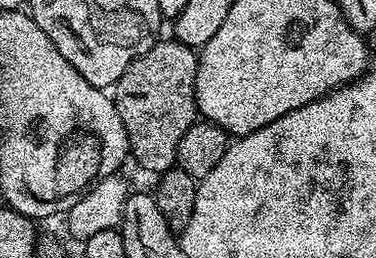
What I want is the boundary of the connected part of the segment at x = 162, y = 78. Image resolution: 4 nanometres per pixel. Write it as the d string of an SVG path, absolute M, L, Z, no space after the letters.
M160 39L145 55L133 61L121 75L121 79L113 86L113 100L117 107L117 115L121 115L121 123L125 123L125 135L131 144L129 153L143 169L153 175L160 175L176 164L177 147L181 143L181 135L189 131L189 127L197 120L195 108L195 80L199 58L196 50L182 45L174 39Z

